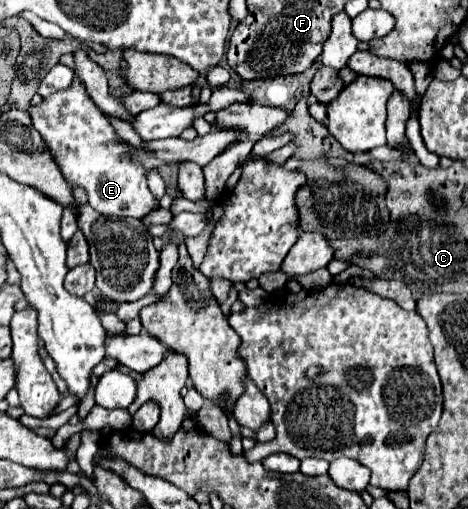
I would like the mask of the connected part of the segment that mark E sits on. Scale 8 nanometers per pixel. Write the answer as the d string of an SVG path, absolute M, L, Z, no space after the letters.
M77 78L73 88L57 92L57 96L47 96L39 106L33 106L31 118L55 156L65 180L71 186L85 188L89 206L99 214L115 218L143 218L151 210L157 210L157 198L147 188L145 170L131 162L129 146L113 132L103 112L87 96Z

